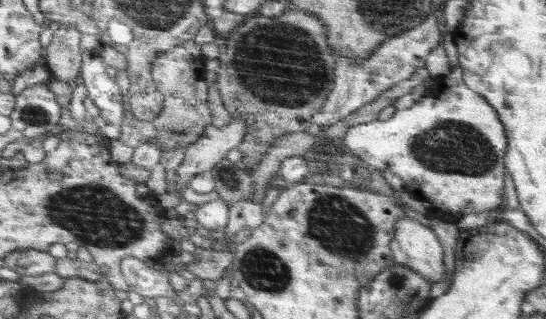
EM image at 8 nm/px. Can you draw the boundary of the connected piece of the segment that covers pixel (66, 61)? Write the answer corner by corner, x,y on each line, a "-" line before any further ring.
63,25
54,31
51,43
45,48
45,64
52,78
63,82
75,81
82,66
80,37
74,25

